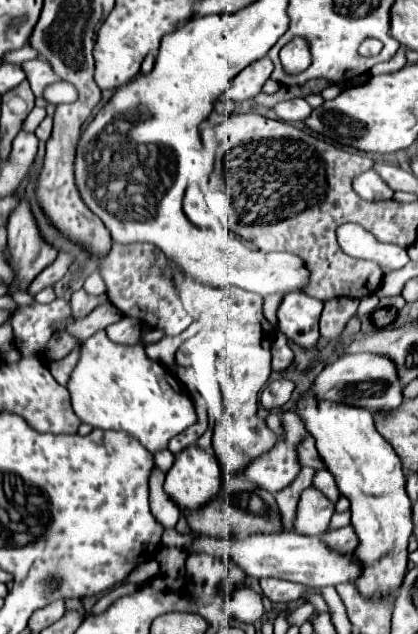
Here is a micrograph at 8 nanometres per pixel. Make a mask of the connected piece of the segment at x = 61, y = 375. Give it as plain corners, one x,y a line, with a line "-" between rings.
77,345
77,347
75,347
67,357
63,357
61,361
53,361
53,363
49,365
51,375
53,375
61,385
65,385
65,383
69,381
69,375
71,375
71,371
75,369
77,359
79,359
79,349
81,349
81,345

